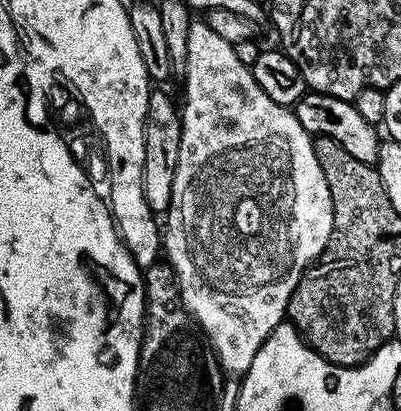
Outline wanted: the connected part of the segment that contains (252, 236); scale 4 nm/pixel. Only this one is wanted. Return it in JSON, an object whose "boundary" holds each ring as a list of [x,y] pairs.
{"boundary":[[[196,19],[193,20],[190,27],[190,35],[186,38],[186,51],[188,58],[186,59],[186,71],[182,74],[182,81],[184,81],[184,105],[182,101],[182,112],[180,115],[180,126],[182,127],[182,135],[180,136],[180,146],[178,147],[178,167],[174,171],[174,187],[172,188],[172,198],[168,204],[168,212],[166,220],[162,225],[162,253],[166,258],[169,265],[176,273],[176,282],[180,288],[180,302],[186,307],[186,311],[192,316],[193,321],[200,327],[200,332],[208,346],[212,350],[216,364],[220,366],[225,374],[236,373],[242,375],[250,367],[250,363],[254,363],[254,355],[258,355],[258,351],[262,347],[262,343],[266,343],[266,339],[270,335],[270,331],[274,331],[274,327],[278,327],[285,320],[288,311],[288,300],[294,291],[294,287],[300,282],[303,277],[305,269],[320,256],[323,249],[328,246],[330,239],[330,231],[334,227],[334,203],[330,199],[330,187],[326,183],[326,175],[322,171],[322,167],[318,167],[318,155],[314,155],[314,147],[312,142],[314,140],[313,134],[307,133],[302,127],[302,123],[298,123],[295,112],[289,106],[279,105],[274,103],[274,99],[270,99],[270,95],[266,95],[266,91],[262,91],[262,87],[258,87],[258,83],[254,79],[251,68],[244,65],[238,59],[238,55],[234,55],[234,45],[230,44],[226,39],[222,39],[222,35],[216,34],[214,30],[208,25],[207,20]]]}

